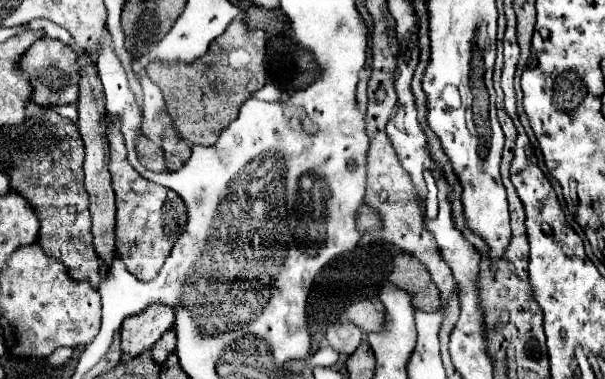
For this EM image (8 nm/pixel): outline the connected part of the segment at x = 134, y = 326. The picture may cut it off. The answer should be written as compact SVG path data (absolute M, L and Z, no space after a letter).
M150 304L144 312L122 322L122 350L124 358L132 358L150 350L154 342L174 326L174 308L166 304Z

